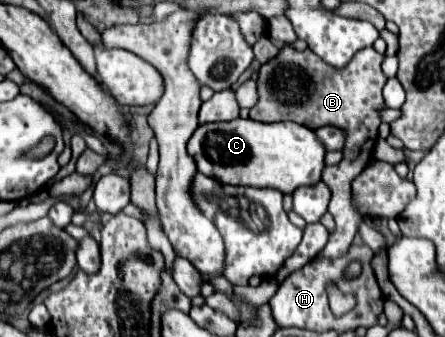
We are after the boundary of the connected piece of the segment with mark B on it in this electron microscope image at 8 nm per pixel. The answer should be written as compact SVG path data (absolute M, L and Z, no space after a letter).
M285 44L277 58L263 64L257 78L259 102L251 108L251 118L259 122L279 122L293 120L309 128L335 126L345 132L346 141L343 147L343 160L335 166L323 170L323 182L331 188L333 198L329 212L335 218L335 232L329 236L327 246L321 250L319 258L337 258L343 256L361 224L353 204L351 204L351 186L349 182L367 168L373 158L377 128L381 124L381 110L387 108L381 90L387 82L387 76L381 70L383 56L375 48L359 50L345 68L333 68L331 64L319 60L311 50L297 52Z

